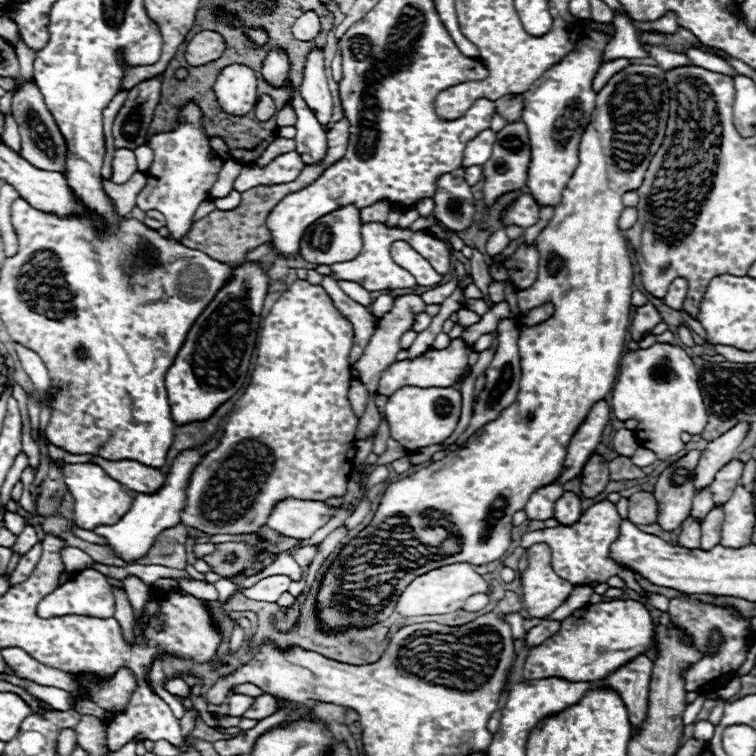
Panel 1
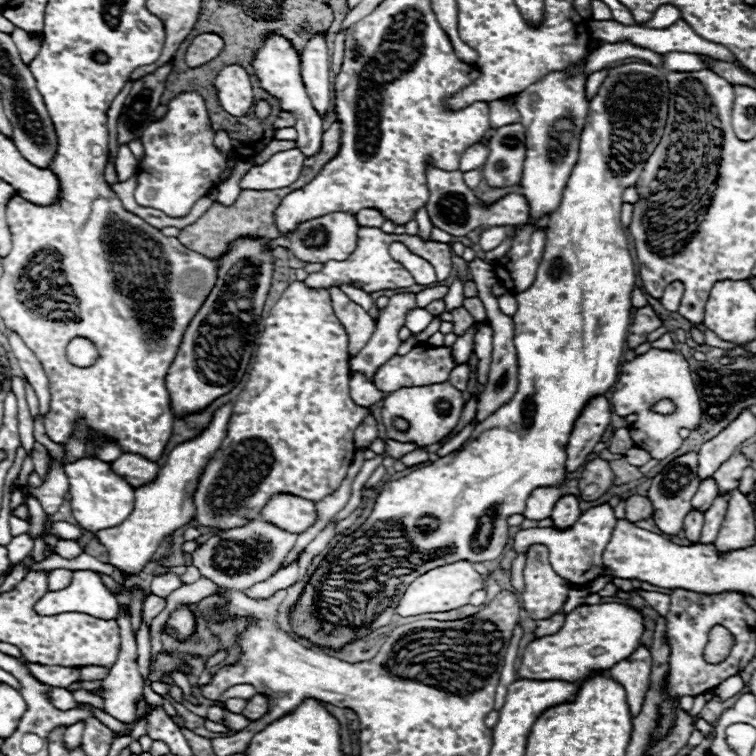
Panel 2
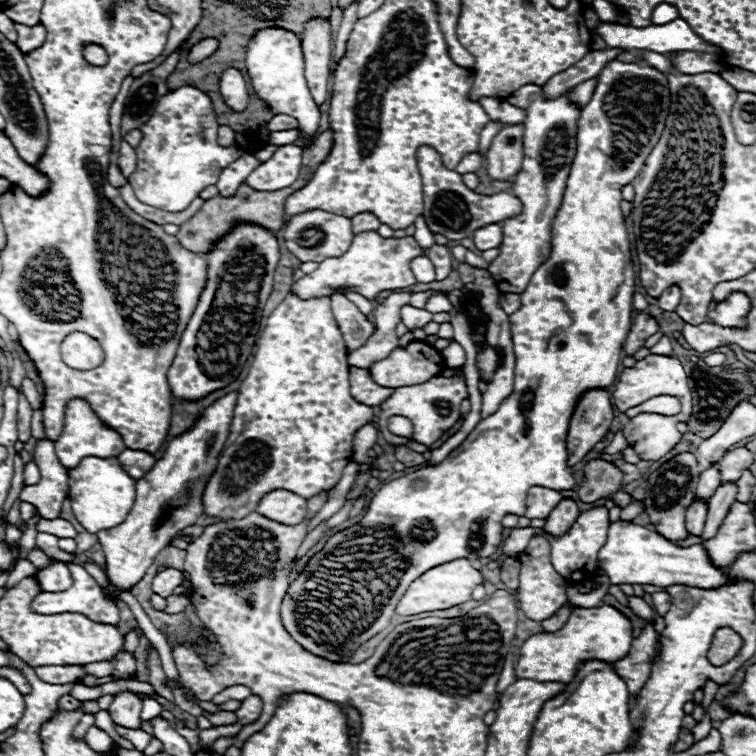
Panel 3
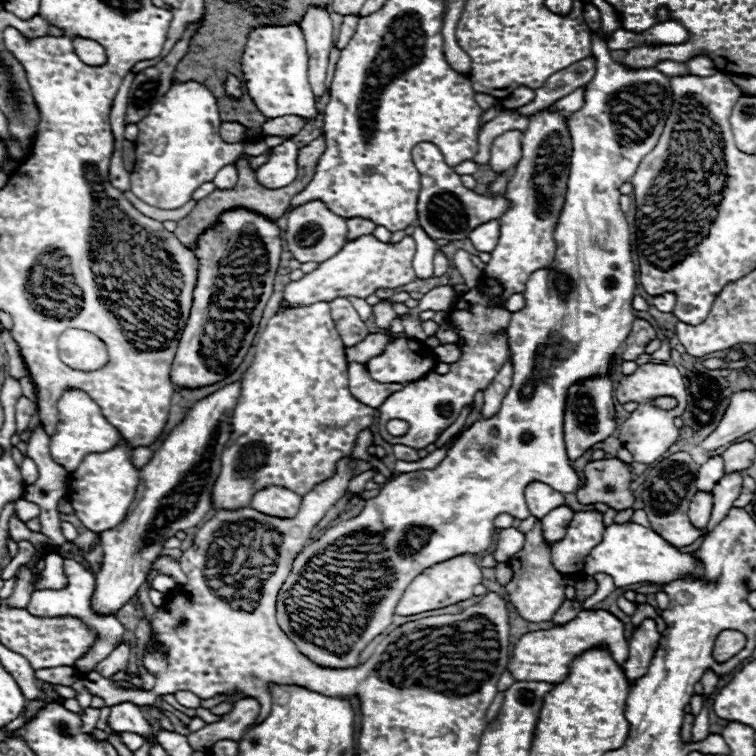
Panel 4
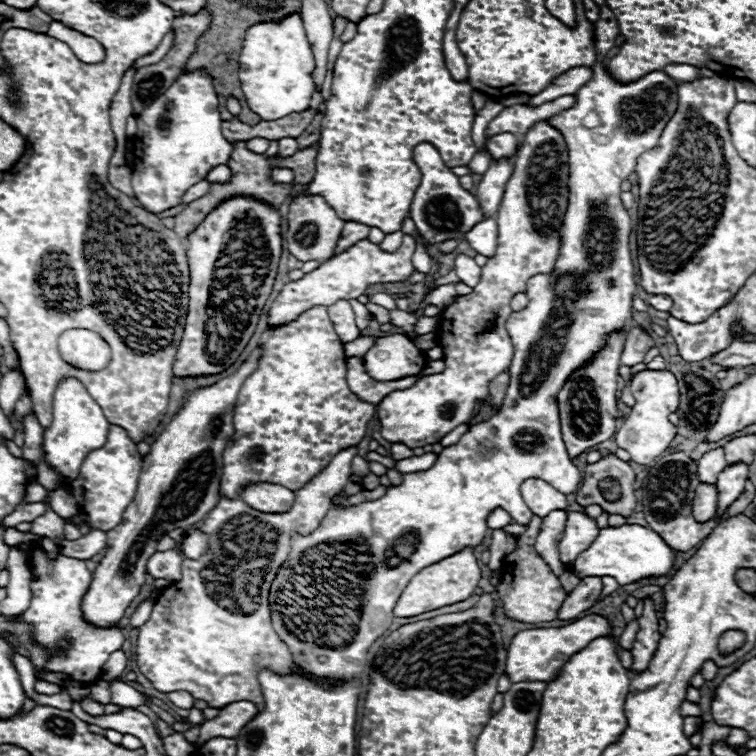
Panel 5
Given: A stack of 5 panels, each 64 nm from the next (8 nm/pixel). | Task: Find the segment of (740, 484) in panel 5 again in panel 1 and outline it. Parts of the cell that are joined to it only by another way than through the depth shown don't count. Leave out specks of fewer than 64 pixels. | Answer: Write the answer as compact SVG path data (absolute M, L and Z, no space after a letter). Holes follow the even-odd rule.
M718 506L706 516L706 520L702 522L702 540L700 540L702 550L712 550L714 546L720 544L722 520L724 520L724 510Z

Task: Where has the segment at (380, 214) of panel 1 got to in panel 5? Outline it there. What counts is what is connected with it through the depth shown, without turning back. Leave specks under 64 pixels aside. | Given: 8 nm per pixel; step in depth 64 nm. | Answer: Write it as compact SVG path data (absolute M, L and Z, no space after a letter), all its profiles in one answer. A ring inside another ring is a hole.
M346 222L344 224L344 234L342 234L342 238L338 242L338 248L336 248L336 254L346 250L348 246L356 244L360 238L366 238L368 234L370 234L370 226L360 224L360 222Z

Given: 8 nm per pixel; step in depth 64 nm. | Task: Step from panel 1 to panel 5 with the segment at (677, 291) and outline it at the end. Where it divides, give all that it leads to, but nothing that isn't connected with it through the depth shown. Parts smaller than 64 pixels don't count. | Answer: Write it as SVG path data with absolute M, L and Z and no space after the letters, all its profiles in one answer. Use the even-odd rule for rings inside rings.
M650 296L648 304L654 306L656 310L660 310L660 312L670 312L670 308L672 308L672 298L670 298L670 296Z

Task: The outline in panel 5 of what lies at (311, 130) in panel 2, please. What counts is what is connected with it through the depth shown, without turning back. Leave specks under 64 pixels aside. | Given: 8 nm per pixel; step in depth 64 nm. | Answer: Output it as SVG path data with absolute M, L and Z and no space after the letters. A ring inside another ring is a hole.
M292 14L292 18L284 18L284 22L262 22L260 26L252 26L246 34L242 56L240 56L240 84L244 90L244 96L248 100L248 106L262 118L262 120L278 120L292 112L304 112L310 108L310 98L314 94L314 82L312 82L312 70L314 70L314 54L310 50L302 18L298 14Z

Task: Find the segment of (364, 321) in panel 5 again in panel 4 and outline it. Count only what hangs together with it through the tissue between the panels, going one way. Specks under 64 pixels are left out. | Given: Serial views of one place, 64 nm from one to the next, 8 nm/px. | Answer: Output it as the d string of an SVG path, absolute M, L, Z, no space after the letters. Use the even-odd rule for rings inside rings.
M352 296L352 298L348 298L348 300L354 304L354 308L356 308L356 312L360 314L362 320L368 320L368 318L372 316L372 306L370 306L366 300L360 300L360 298L356 298L356 296Z

